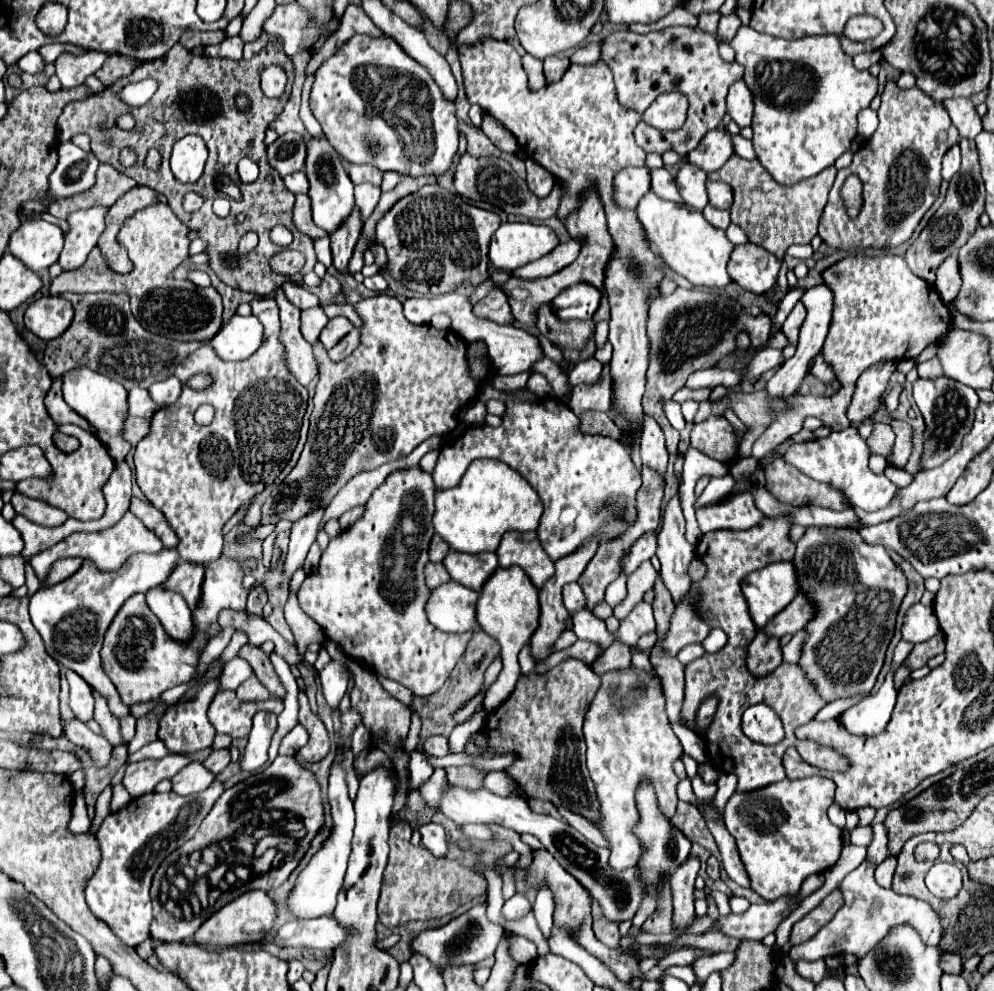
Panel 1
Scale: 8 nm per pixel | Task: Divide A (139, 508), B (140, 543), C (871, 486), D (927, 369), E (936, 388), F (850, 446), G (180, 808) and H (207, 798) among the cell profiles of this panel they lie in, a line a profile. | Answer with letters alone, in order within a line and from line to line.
A
B
C F
D
E
G H

